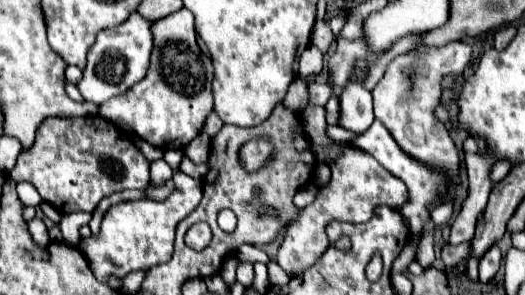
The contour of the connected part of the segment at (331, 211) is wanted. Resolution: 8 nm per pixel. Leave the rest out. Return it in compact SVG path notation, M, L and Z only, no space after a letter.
M343 147L343 159L331 167L331 181L319 189L315 201L299 211L297 219L287 225L287 235L279 247L277 263L287 275L295 277L303 273L323 251L327 251L327 235L325 227L331 221L347 221L347 223L365 223L371 219L373 209L379 205L387 205L393 209L401 209L409 201L407 187L401 179L393 177L387 169L383 169L371 155L359 155L359 151L347 151Z

